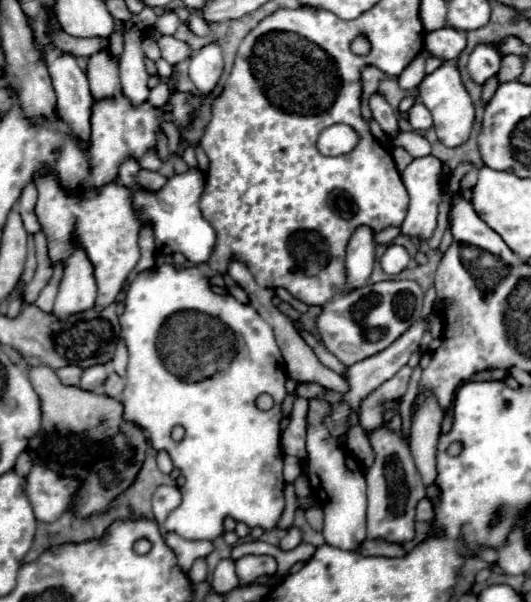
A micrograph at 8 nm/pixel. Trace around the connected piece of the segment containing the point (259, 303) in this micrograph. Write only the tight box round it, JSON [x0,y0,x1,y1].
[228,258,348,392]

